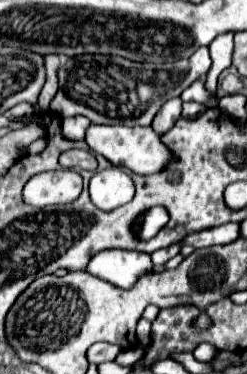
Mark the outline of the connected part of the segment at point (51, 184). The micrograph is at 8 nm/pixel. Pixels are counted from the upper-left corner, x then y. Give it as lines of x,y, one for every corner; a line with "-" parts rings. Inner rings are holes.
64,168
32,176
22,190
24,202
36,208
72,204
80,194
82,194
80,174

